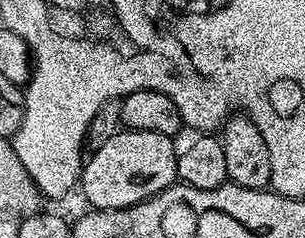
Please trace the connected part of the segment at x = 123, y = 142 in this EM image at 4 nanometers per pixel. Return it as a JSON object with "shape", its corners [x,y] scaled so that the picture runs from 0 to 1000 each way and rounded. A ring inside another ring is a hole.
{"shape":[[[410,538],[390,550],[341,584],[269,702],[262,803],[282,828],[279,861],[311,882],[413,882],[574,777],[584,739],[587,634],[577,613],[570,630],[561,567]]]}

